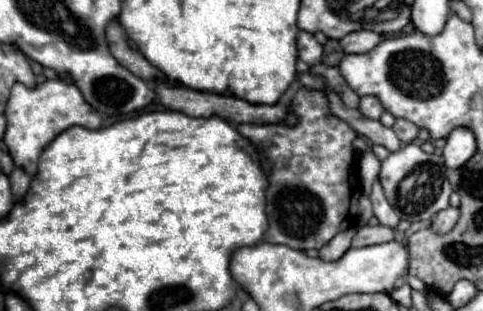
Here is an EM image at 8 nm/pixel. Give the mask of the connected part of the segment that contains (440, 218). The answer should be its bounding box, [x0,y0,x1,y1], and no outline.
[432,207,460,233]

